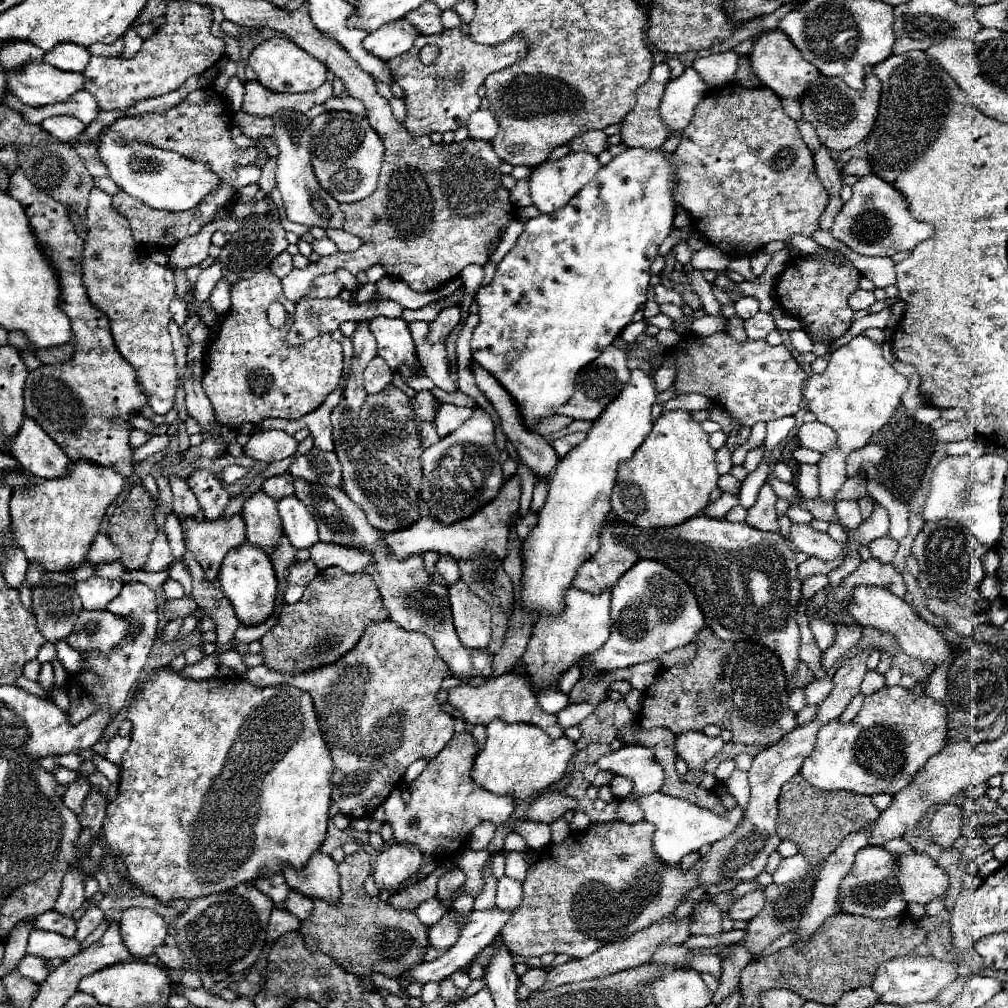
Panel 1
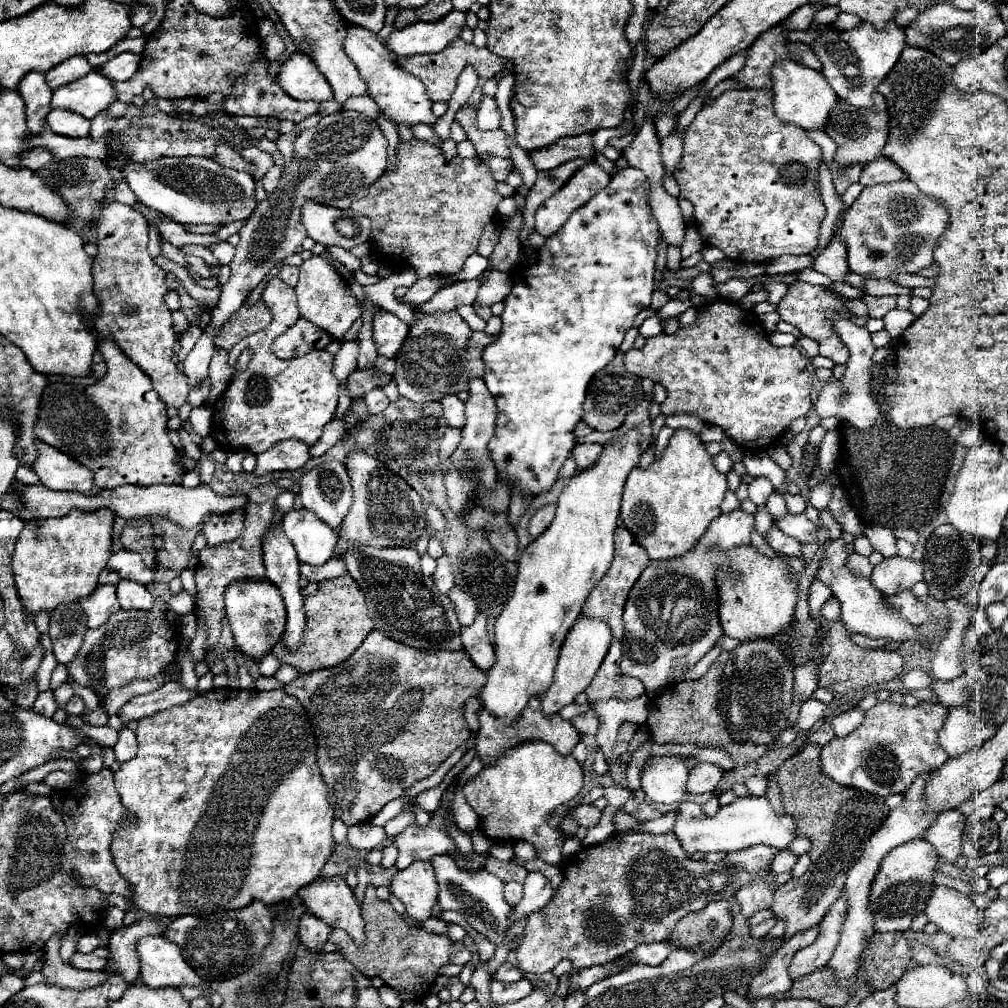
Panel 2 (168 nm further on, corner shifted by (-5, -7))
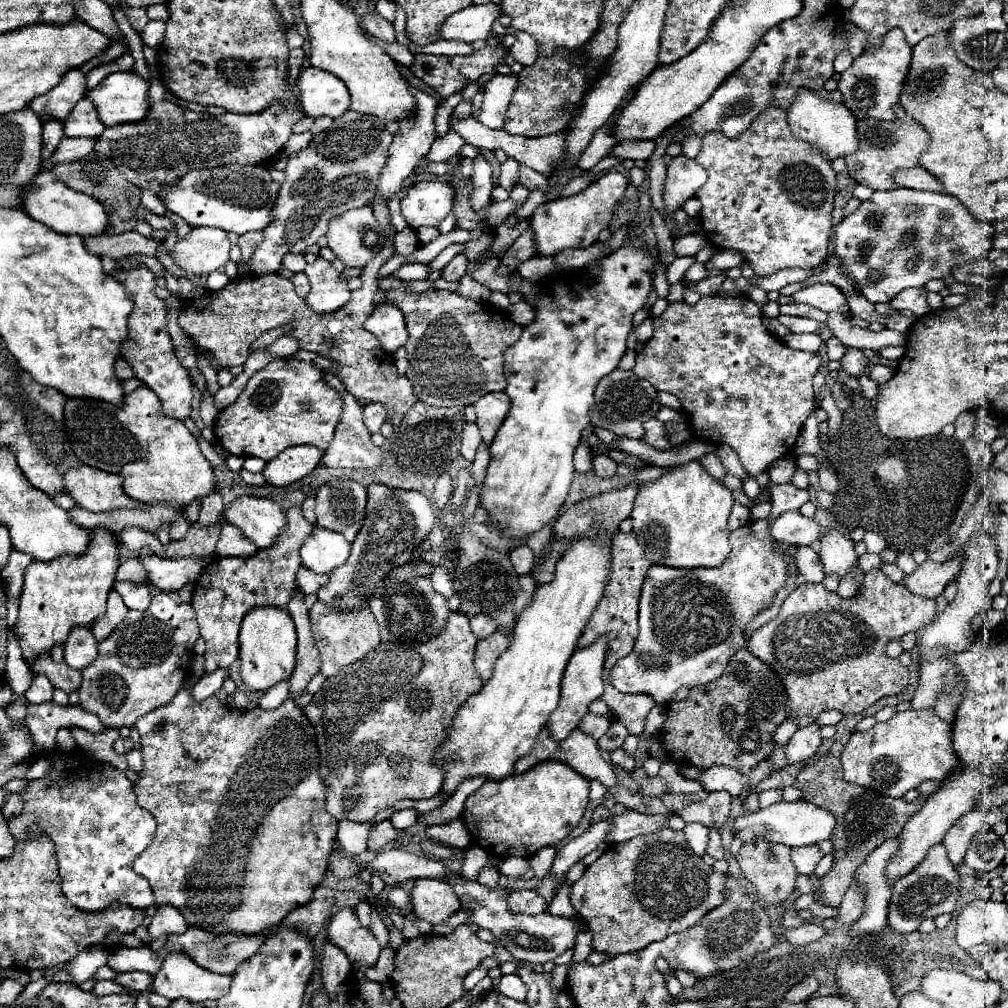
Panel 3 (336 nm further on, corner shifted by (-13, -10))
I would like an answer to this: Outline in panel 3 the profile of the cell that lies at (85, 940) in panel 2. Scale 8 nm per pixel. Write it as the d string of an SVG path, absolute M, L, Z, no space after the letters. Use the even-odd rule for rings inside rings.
M89 946L82 950L65 965L65 970L73 978L70 982L80 984L89 980L97 968L107 964L107 956L109 956L109 948L105 946Z

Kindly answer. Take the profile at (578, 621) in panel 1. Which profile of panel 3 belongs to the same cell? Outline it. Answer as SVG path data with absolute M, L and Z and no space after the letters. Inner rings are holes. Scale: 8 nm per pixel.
M599 636L591 646L577 648L573 652L573 656L569 658L569 664L567 664L563 680L561 680L561 700L559 700L559 706L549 716L549 722L547 722L553 740L567 738L567 734L573 728L577 728L579 720L589 712L589 702L603 694L603 666L605 666L607 646L609 646L609 638L607 636Z

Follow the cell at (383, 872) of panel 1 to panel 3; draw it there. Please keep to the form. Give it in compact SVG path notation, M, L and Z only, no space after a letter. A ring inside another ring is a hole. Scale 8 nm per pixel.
M417 878L411 890L411 902L417 918L431 924L441 924L459 910L459 898L445 880Z

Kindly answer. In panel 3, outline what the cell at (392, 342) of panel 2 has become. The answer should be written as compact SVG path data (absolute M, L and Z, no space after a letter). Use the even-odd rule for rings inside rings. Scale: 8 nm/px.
M377 306L367 318L365 328L379 340L383 350L395 354L407 342L407 326L403 312L393 306Z

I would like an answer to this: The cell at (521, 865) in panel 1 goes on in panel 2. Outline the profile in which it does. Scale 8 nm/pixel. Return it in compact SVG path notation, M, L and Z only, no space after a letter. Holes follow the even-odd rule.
M523 841L515 843L515 857L519 857L519 859L533 859L535 855L537 855L537 851L535 851L533 845L523 843Z

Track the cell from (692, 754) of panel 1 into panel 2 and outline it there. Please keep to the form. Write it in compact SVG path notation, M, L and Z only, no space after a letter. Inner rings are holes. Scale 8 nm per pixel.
M701 763L691 771L687 791L689 793L709 793L709 791L713 793L721 779L723 779L723 771L719 771L717 765Z

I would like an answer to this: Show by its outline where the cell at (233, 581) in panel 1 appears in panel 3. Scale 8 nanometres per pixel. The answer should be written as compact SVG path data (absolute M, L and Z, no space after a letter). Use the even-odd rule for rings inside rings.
M261 606L261 608L249 610L239 630L239 660L241 660L243 684L249 690L267 690L273 684L287 680L295 668L295 646L297 646L295 624L291 622L291 614L287 614L287 610L279 610L279 606Z

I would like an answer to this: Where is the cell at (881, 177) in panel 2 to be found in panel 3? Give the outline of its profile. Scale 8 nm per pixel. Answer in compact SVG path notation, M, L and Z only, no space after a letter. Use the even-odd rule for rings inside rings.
M915 166L911 170L897 170L893 174L895 184L903 186L903 188L915 188L915 190L931 190L931 192L943 192L943 186L939 184L939 180L931 174L927 174L927 170L923 170L921 166Z

